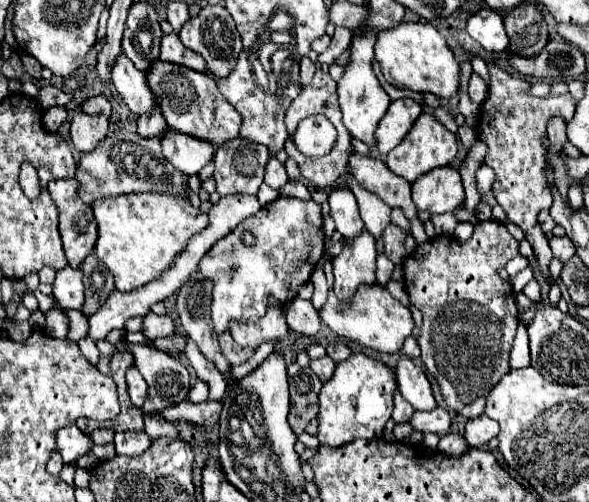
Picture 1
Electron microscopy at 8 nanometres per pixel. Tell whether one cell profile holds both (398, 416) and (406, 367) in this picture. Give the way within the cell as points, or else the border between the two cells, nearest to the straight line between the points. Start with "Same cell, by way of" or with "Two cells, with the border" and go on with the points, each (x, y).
Two cells, with the border (397, 390), (402, 394), (402, 397), (410, 405), (412, 405), (415, 411)

